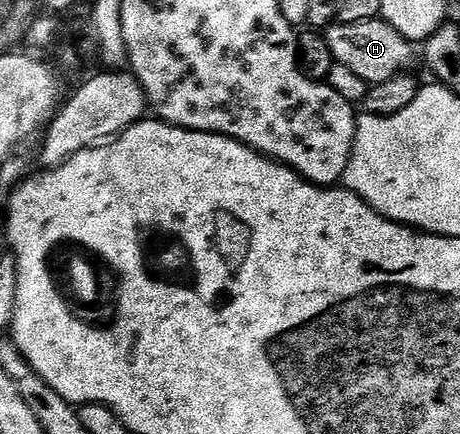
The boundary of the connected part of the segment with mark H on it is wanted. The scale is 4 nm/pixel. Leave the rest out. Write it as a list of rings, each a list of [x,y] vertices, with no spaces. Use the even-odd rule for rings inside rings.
[[[381,18],[367,20],[363,24],[334,24],[324,31],[327,44],[333,53],[333,61],[343,68],[351,68],[355,76],[367,83],[391,80],[391,76],[408,71],[413,62],[414,43],[409,42],[391,24]]]

